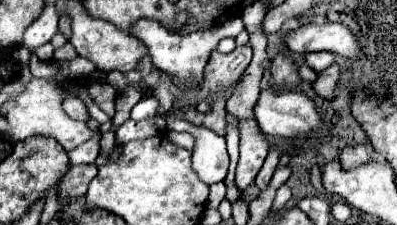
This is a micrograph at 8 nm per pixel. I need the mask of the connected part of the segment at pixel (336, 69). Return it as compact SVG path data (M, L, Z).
M335 63L329 69L325 69L325 73L319 73L319 79L313 83L315 93L321 95L321 97L325 97L325 99L333 99L337 83L339 83L339 75L343 75L343 71L345 69Z

